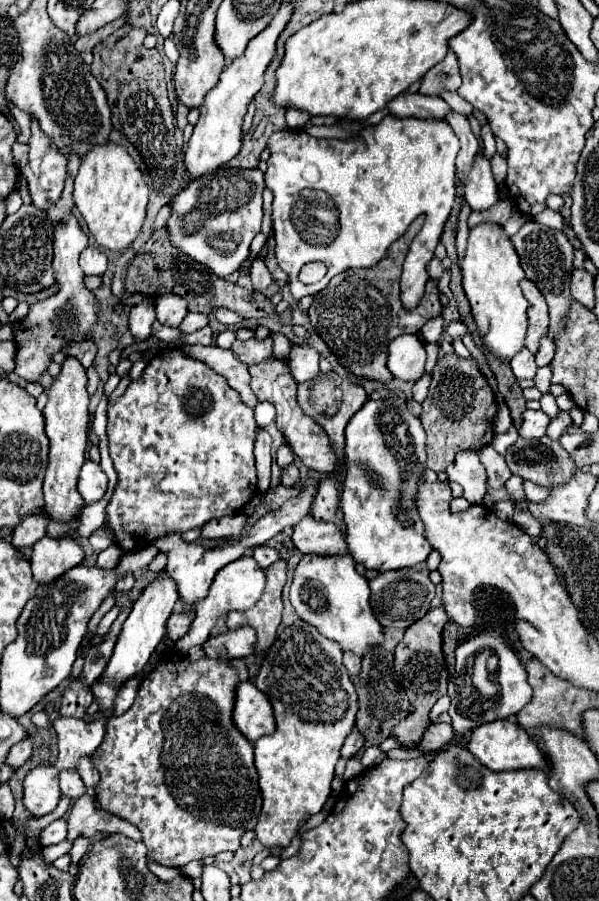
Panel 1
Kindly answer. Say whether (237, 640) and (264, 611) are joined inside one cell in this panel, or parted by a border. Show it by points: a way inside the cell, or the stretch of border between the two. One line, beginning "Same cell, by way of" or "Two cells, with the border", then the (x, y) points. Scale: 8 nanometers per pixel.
Two cells, with the border (228, 630), (237, 631), (241, 628), (251, 628), (253, 632), (256, 632), (257, 639), (253, 646), (253, 654)

